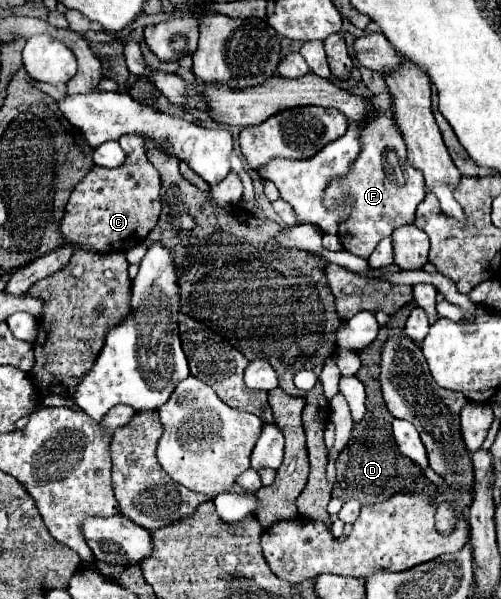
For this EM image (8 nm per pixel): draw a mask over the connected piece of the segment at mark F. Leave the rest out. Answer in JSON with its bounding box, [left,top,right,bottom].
[322,104,424,258]

